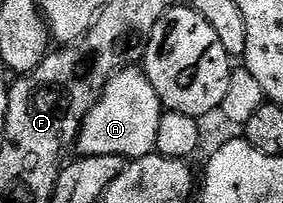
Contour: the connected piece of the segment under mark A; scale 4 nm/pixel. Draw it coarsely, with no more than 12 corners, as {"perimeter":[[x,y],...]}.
{"perimeter":[[137,66],[109,79],[76,151],[152,156],[163,105]]}

